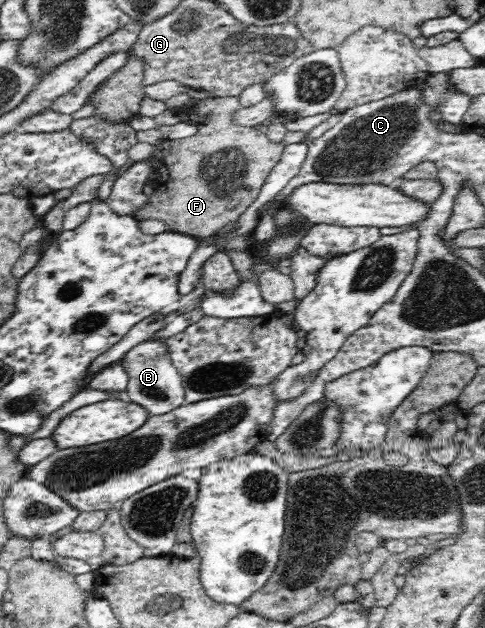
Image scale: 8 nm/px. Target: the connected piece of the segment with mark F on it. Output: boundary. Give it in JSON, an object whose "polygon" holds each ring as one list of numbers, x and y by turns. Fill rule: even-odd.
{"polygon":[[237,96,209,97,204,99,190,99,191,105,183,116,191,109,192,113,205,117,204,122,196,124,198,132,185,139,170,140,170,154,160,161,160,167,156,170,162,177,158,181,156,191,150,195,148,203,132,213,136,221,145,219,162,220,166,224,167,231,189,234,201,239,213,236,226,224,236,221,241,213,258,197,258,194,272,172,272,168,280,161,285,146,282,142,273,143,267,135,256,127,243,127,237,125,234,115,241,109]]}

